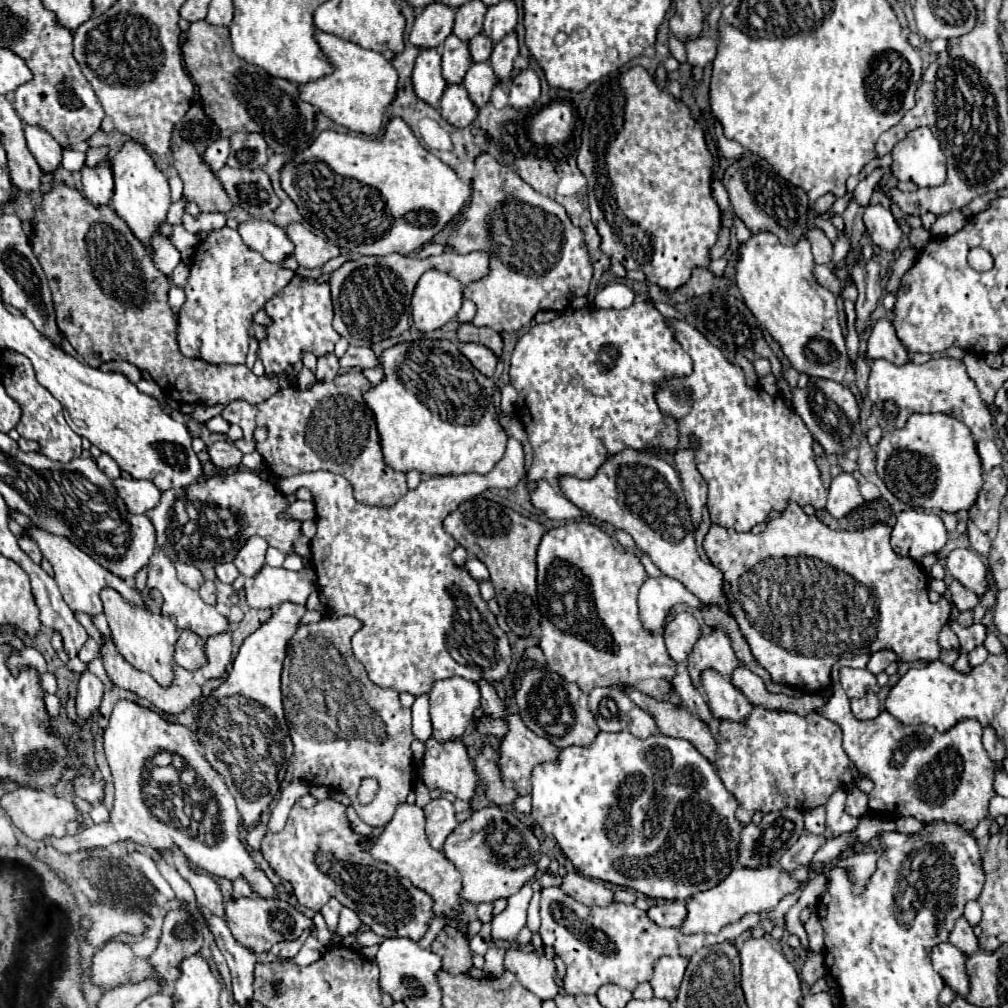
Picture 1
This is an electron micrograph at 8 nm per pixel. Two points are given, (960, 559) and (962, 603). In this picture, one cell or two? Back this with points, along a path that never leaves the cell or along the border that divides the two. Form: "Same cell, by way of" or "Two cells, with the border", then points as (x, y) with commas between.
Two cells, with the border (951, 578), (958, 580), (963, 586), (965, 586), (965, 588), (968, 588), (970, 591), (975, 592), (975, 594), (977, 594), (977, 596), (980, 597)

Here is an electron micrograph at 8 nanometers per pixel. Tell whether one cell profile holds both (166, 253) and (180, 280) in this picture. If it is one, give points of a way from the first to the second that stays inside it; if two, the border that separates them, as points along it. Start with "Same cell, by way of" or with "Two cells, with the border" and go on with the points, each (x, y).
Two cells, with the border (174, 285), (172, 273), (175, 271), (175, 268), (182, 261)

